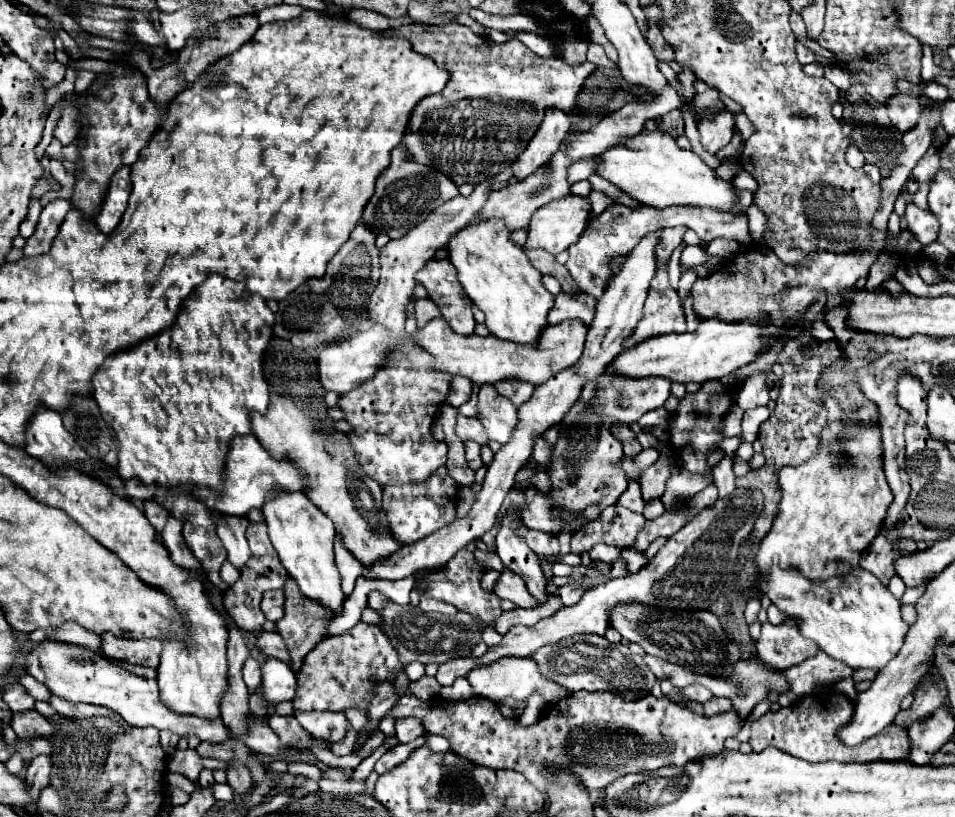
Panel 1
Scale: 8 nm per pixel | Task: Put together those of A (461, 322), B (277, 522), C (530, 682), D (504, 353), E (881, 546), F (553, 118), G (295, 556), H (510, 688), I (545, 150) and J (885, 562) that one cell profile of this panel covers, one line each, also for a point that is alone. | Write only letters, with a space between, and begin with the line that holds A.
A
B G
C H
D
E J
F I

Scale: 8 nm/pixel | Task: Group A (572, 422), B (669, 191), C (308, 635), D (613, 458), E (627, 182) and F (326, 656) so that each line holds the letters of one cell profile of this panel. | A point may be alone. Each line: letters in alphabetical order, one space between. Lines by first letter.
A D
B E
C
F

